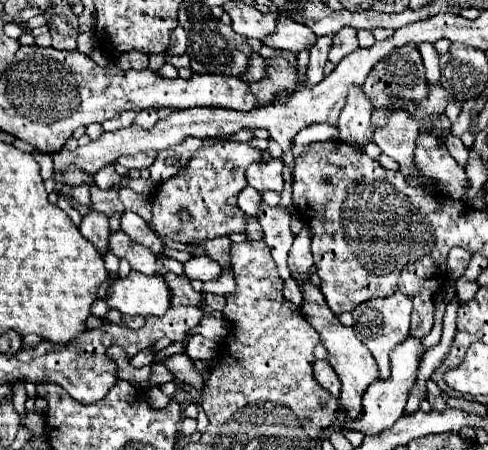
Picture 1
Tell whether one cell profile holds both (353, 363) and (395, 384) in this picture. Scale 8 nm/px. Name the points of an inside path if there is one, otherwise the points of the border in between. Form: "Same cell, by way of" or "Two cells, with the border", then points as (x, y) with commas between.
Two cells, with the border (347, 418), (354, 420), (358, 417), (361, 417), (362, 397), (364, 396), (366, 389), (375, 380), (377, 380)

